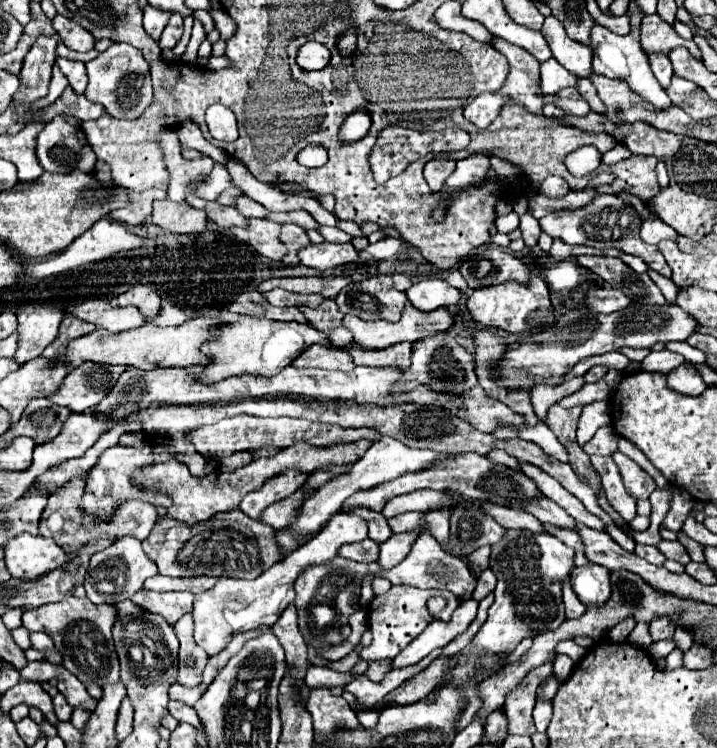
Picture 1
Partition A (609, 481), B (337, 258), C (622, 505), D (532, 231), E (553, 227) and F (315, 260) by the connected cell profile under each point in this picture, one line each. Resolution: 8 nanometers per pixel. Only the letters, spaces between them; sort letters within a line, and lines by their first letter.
A C
B F
D
E

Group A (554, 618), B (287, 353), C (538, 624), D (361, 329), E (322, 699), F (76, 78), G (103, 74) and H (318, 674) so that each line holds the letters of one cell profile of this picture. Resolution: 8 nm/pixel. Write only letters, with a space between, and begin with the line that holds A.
A C
B
D
E
F
G
H

